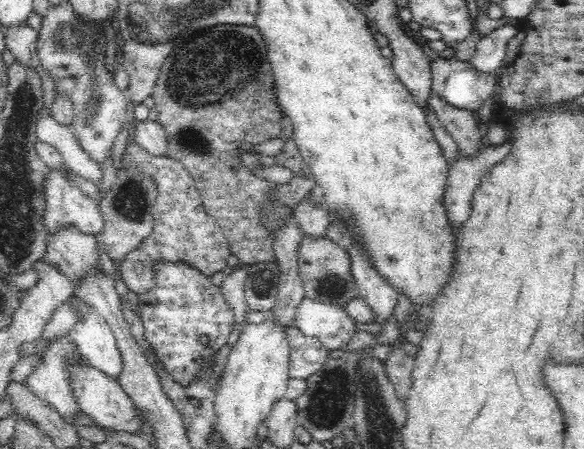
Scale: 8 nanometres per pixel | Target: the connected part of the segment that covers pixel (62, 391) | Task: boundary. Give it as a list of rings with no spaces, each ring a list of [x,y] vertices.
[[[63,337],[63,339],[59,339],[59,341],[53,341],[53,343],[47,347],[43,359],[39,361],[41,365],[35,369],[35,373],[33,373],[27,381],[24,381],[26,387],[29,388],[39,400],[46,401],[46,403],[49,404],[54,411],[57,411],[58,415],[69,424],[75,420],[75,415],[80,413],[80,406],[77,405],[76,397],[73,396],[71,388],[71,368],[79,363],[80,356],[71,338]]]

